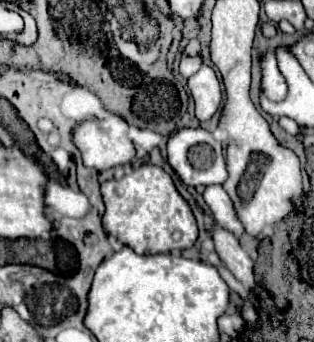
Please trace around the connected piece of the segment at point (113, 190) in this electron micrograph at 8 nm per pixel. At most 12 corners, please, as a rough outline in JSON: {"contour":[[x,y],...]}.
{"contour":[[162,167],[104,181],[106,233],[136,253],[192,247],[198,227]]}

